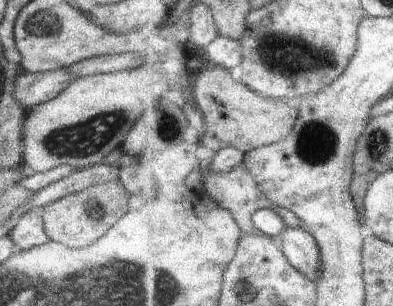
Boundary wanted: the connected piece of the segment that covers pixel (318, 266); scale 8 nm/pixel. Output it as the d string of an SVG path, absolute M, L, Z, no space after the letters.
M291 228L281 234L279 243L295 269L319 282L324 270L324 255L318 239L305 228Z

